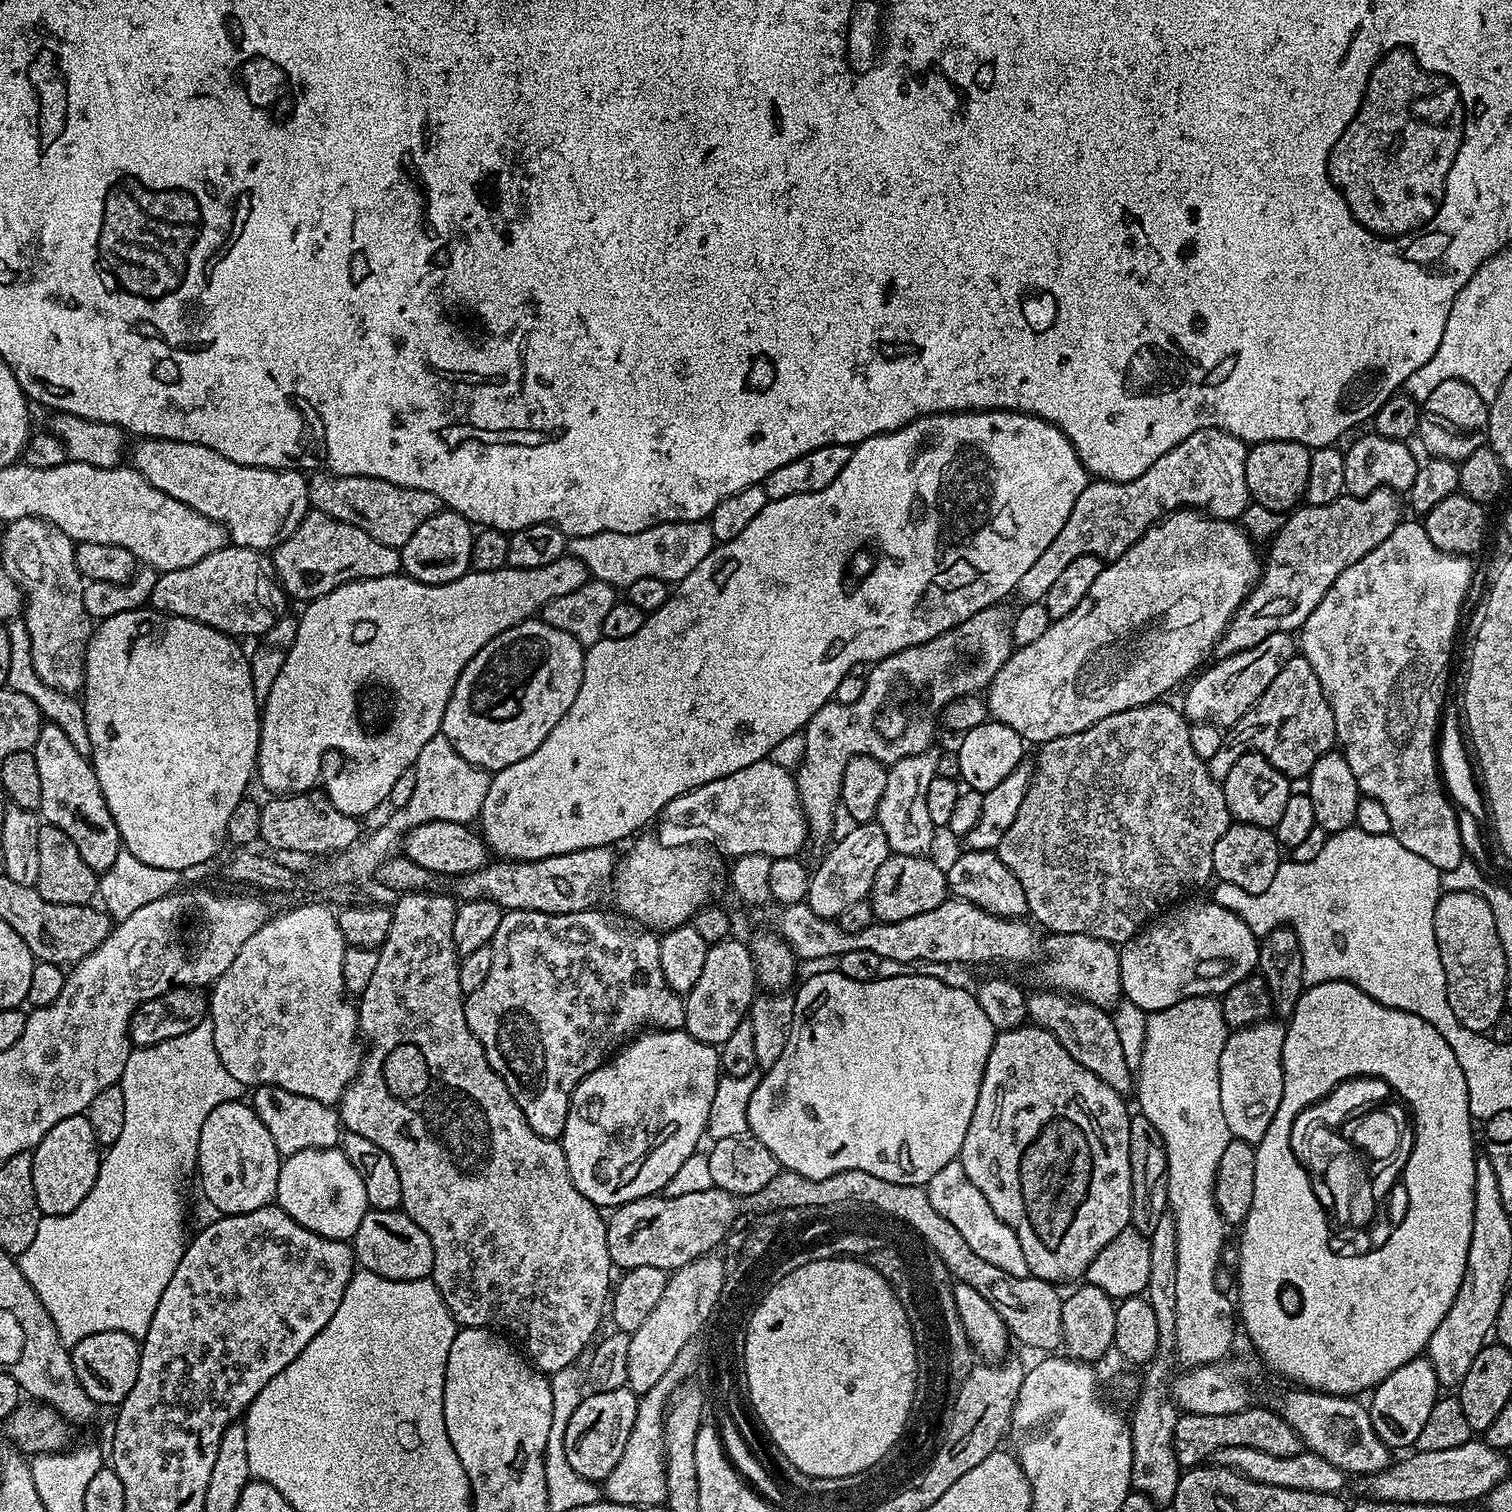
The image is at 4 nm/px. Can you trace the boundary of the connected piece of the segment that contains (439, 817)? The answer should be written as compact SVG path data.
M442 734L430 738L426 746L422 746L422 754L418 754L414 774L414 794L406 806L395 809L388 820L388 828L402 838L414 826L422 826L426 822L458 822L471 825L479 817L482 802L486 802L486 790L490 779L484 769L466 762L454 746Z

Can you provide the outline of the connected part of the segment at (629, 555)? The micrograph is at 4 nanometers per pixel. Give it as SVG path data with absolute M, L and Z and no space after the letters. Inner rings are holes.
M708 520L694 522L674 522L673 524L655 524L650 530L638 534L618 534L617 532L599 532L585 536L573 536L568 541L568 552L582 566L586 566L589 577L612 585L617 590L626 590L630 582L638 578L662 578L669 582L678 582L706 558L717 547Z

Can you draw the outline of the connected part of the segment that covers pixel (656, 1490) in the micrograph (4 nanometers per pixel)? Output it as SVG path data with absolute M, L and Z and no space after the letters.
M682 1354L666 1370L662 1382L639 1397L638 1414L634 1418L634 1430L630 1430L630 1442L626 1442L626 1450L622 1450L622 1458L618 1458L618 1466L610 1470L610 1474L602 1482L602 1492L614 1503L663 1505L667 1501L666 1470L664 1469L664 1413L673 1392L681 1383L689 1379L688 1371L692 1364L687 1355Z

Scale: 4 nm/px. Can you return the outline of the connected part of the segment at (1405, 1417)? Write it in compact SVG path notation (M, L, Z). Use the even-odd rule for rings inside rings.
M1417 1358L1406 1362L1406 1366L1398 1366L1394 1374L1387 1376L1370 1393L1372 1404L1367 1405L1367 1410L1374 1434L1378 1434L1378 1438L1390 1450L1411 1449L1418 1434L1422 1434L1422 1426L1426 1426L1426 1418L1430 1418L1430 1410L1434 1410L1440 1391L1440 1379L1434 1374L1434 1366L1427 1358Z

